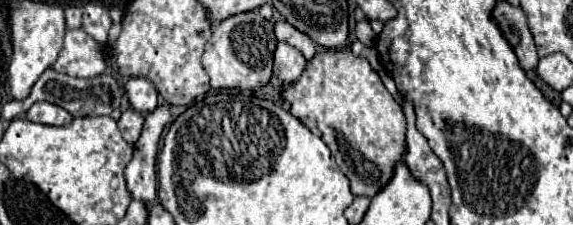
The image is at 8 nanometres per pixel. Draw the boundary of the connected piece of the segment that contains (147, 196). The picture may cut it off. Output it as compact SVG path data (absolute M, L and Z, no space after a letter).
M156 107L152 113L146 115L142 135L134 145L134 157L124 171L128 189L138 201L150 203L156 199L156 153L162 129L168 121L168 107Z

